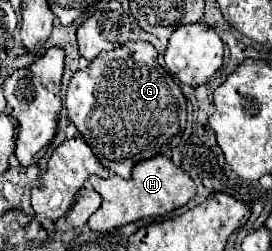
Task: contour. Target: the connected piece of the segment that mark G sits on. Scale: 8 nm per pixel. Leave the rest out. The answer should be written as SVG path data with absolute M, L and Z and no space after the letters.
M145 40L103 52L85 70L77 70L67 86L65 108L101 164L121 178L129 178L131 168L145 158L155 154L171 156L181 142L187 116L179 84L159 64L155 46Z

